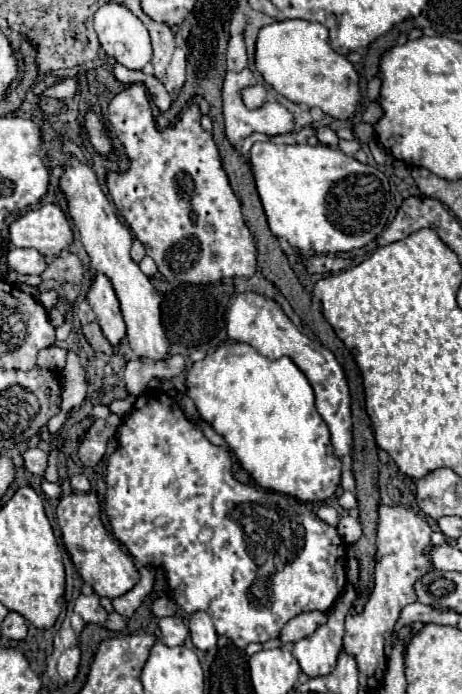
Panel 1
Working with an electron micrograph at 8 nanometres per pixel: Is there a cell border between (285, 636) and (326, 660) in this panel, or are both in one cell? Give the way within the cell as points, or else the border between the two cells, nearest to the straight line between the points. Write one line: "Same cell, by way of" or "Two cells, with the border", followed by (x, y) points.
Two cells, with the border (291, 647), (296, 642), (299, 642), (302, 638), (307, 638), (308, 636), (311, 636), (320, 626), (323, 626), (327, 622), (327, 613)

